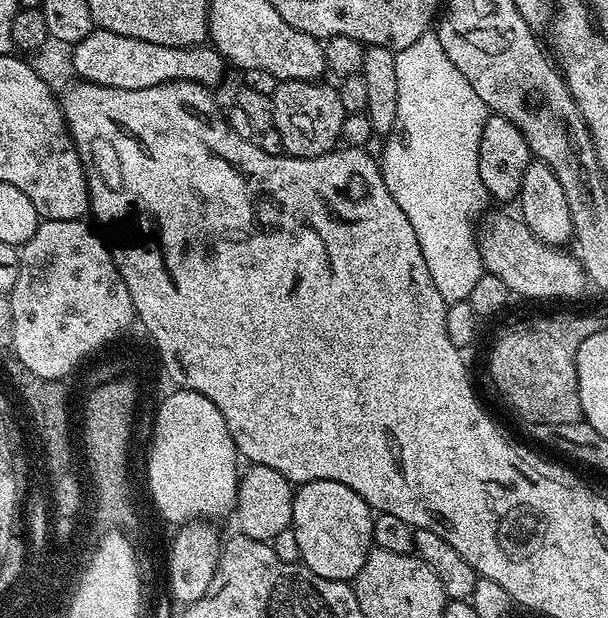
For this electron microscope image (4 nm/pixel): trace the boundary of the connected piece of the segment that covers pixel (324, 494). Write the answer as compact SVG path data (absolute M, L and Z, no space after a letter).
M304 482L293 494L291 526L299 542L300 564L323 579L352 582L359 575L369 550L374 548L374 516L369 504L343 483Z

